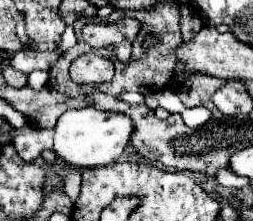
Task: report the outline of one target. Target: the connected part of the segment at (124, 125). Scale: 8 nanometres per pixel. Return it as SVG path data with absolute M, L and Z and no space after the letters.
M91 106L81 110L71 110L71 114L63 114L55 126L55 152L75 168L93 168L93 166L107 166L119 160L123 150L129 144L133 134L131 118L125 114L101 112Z

